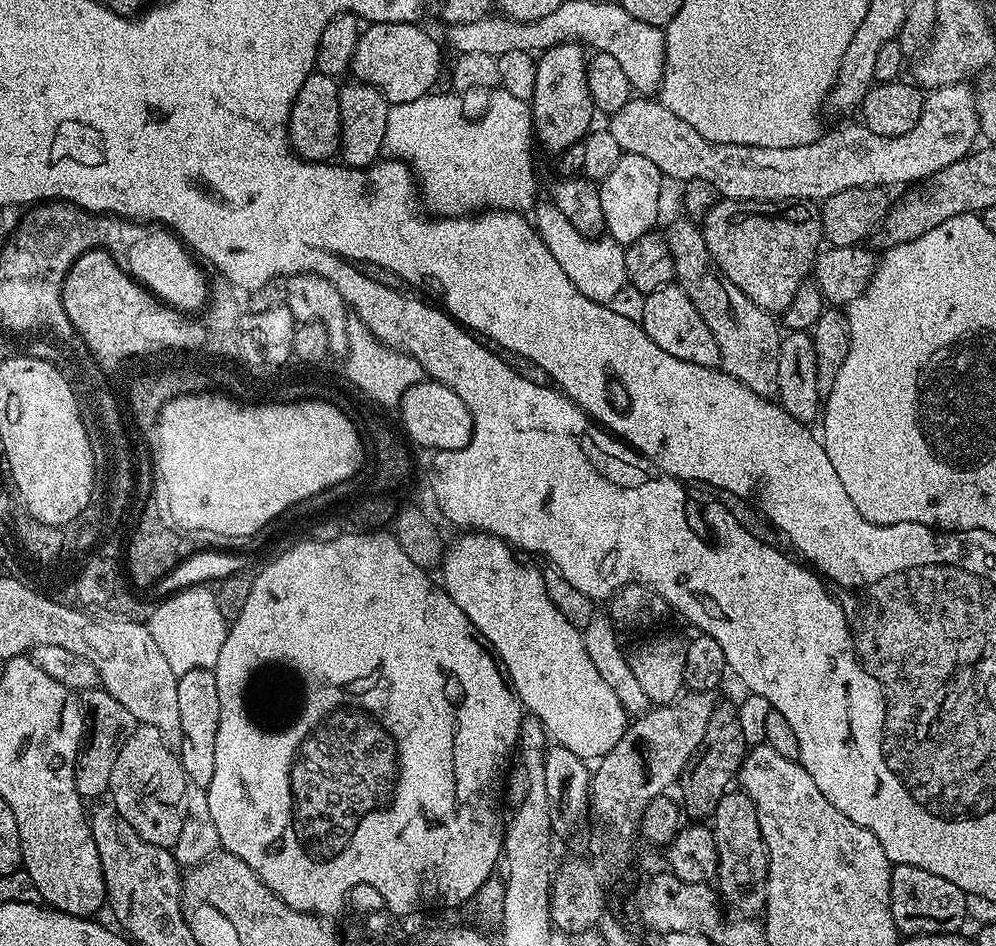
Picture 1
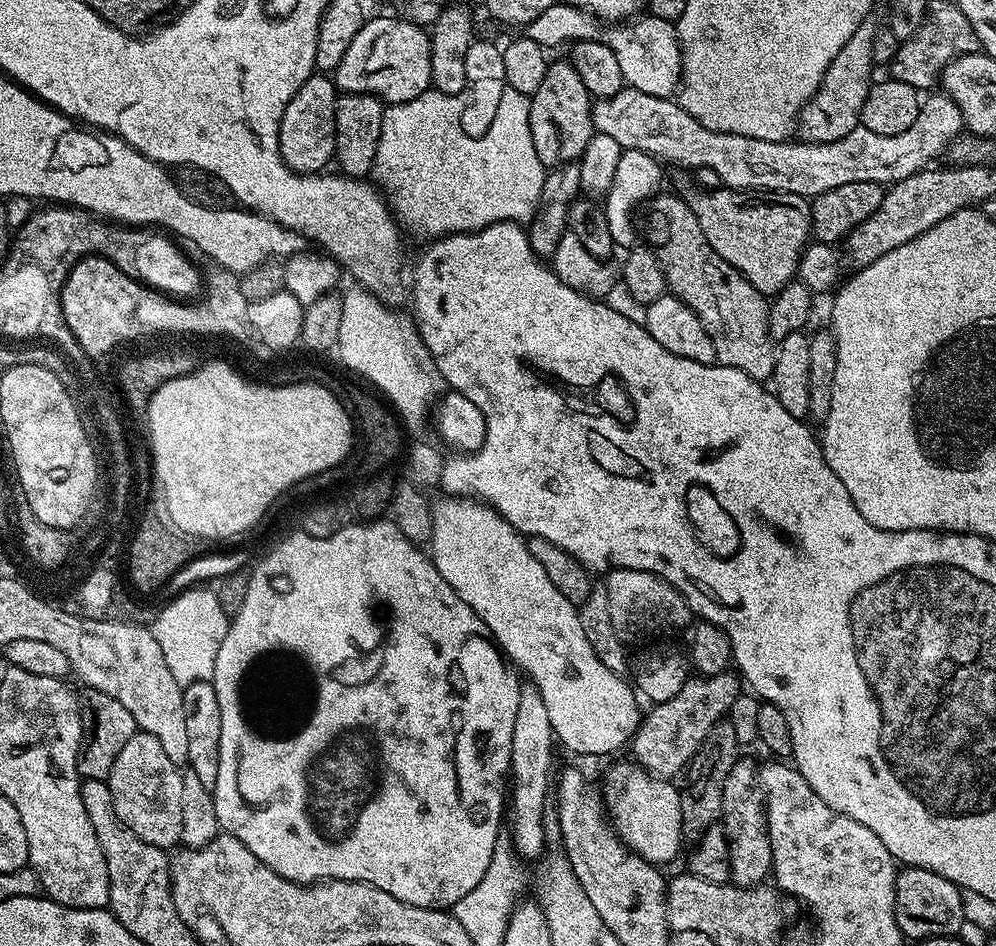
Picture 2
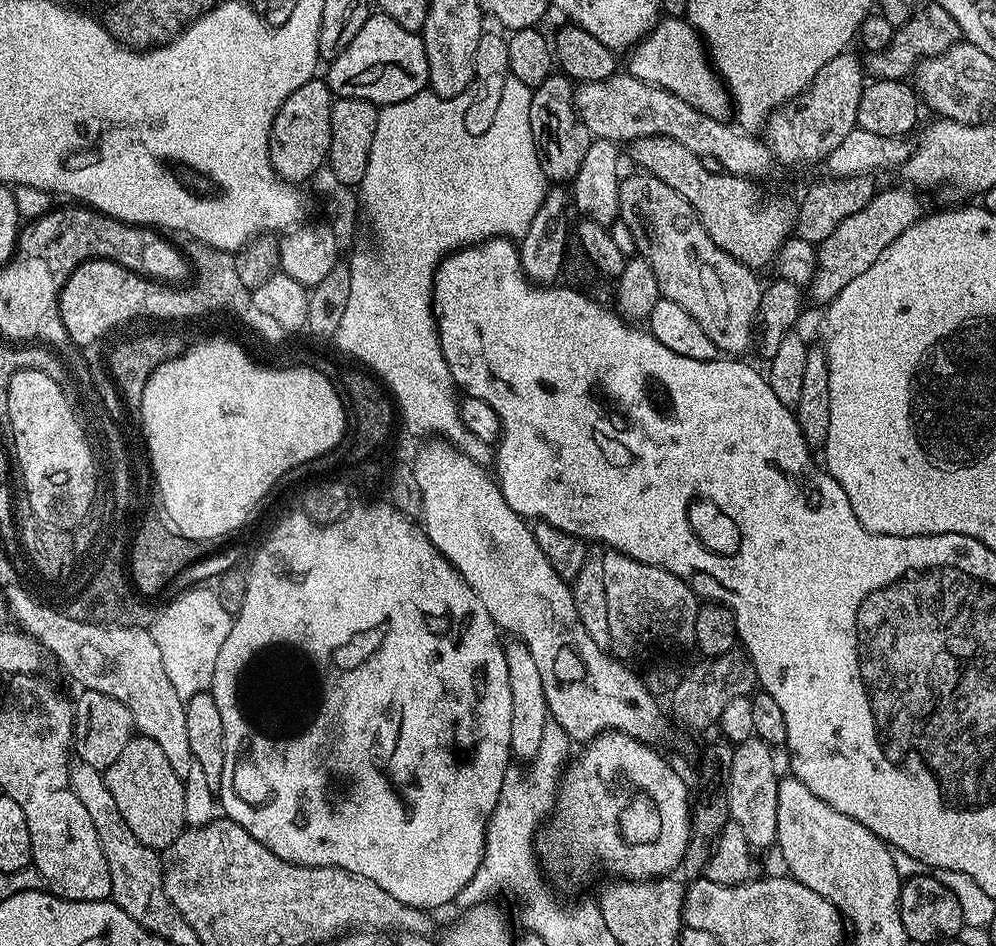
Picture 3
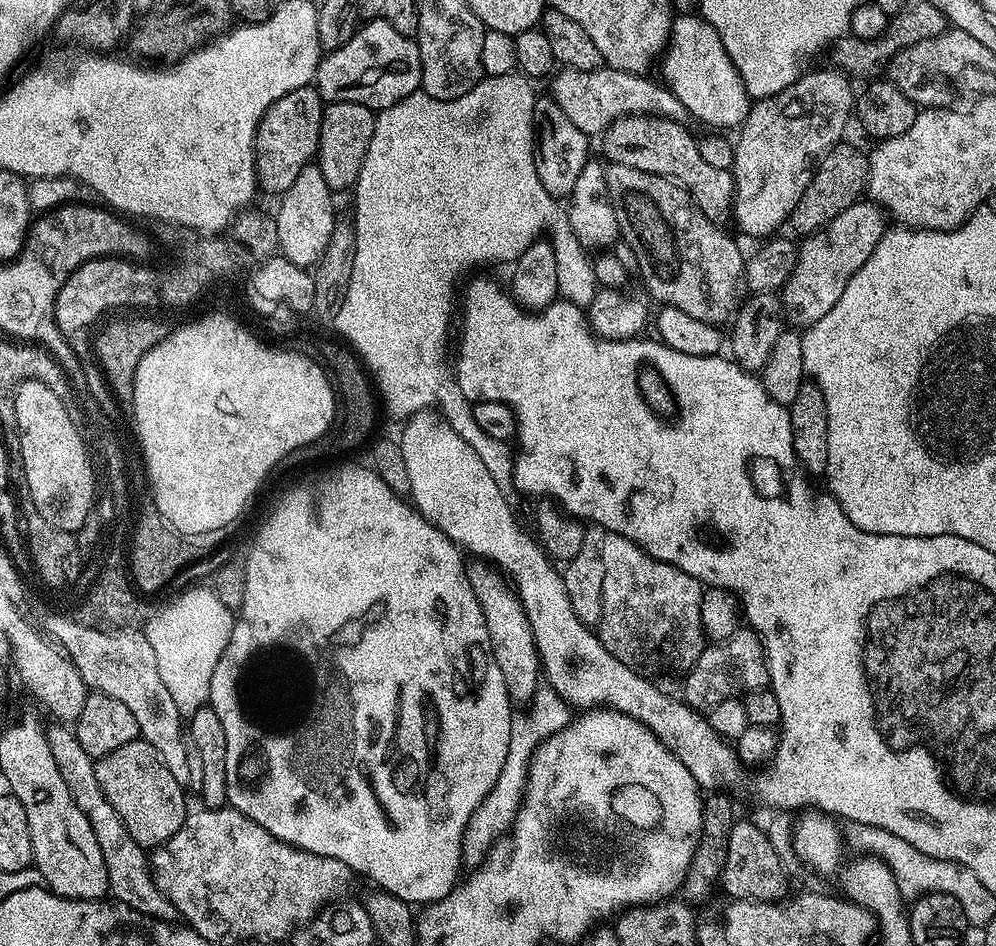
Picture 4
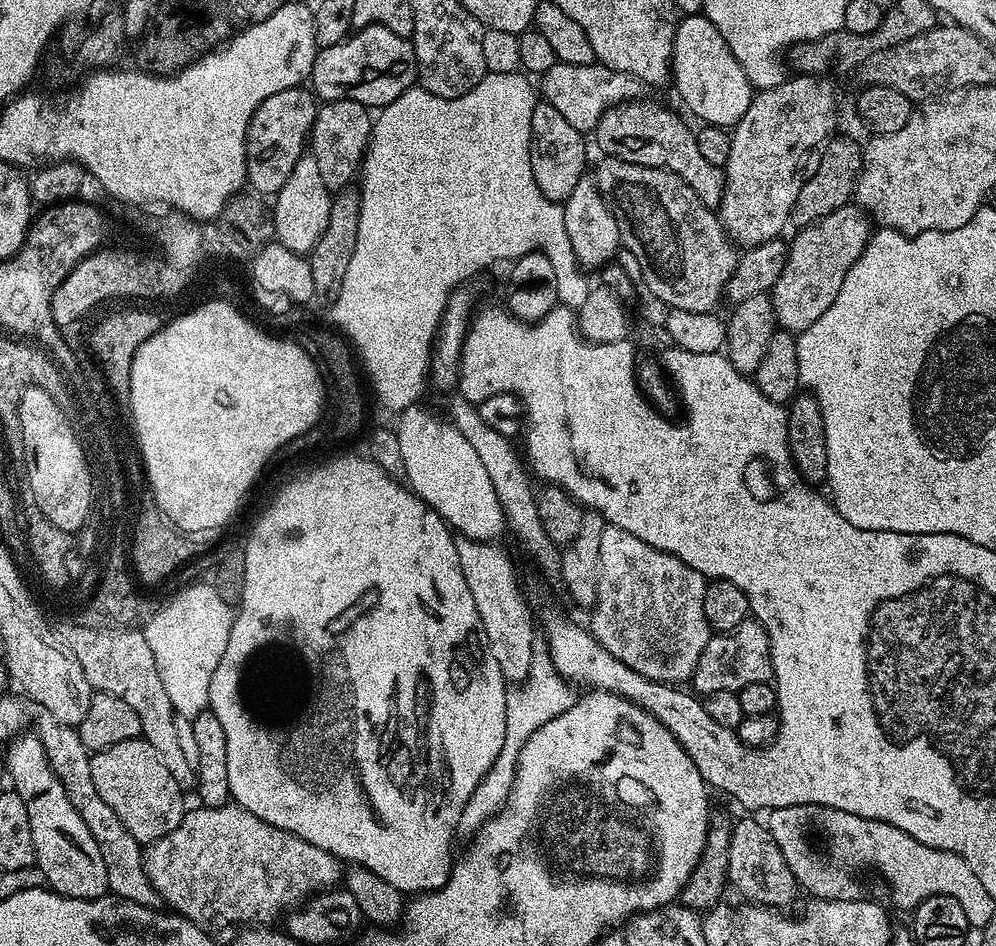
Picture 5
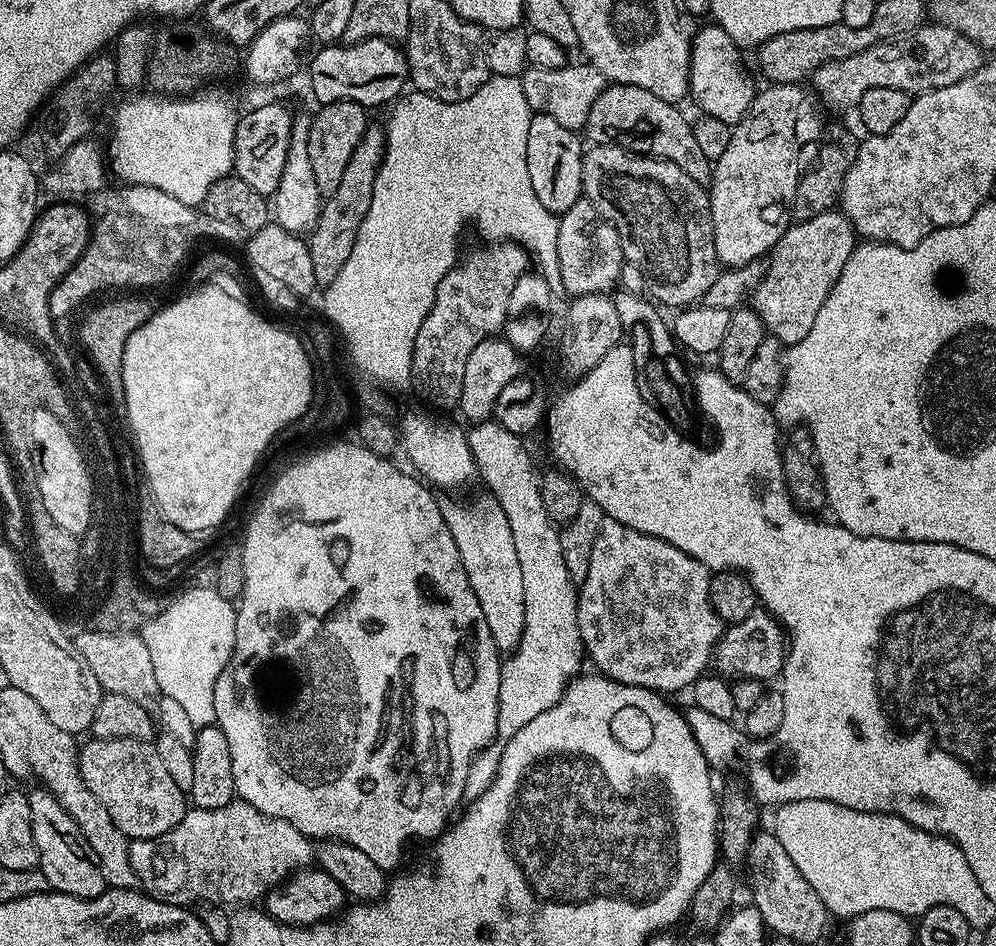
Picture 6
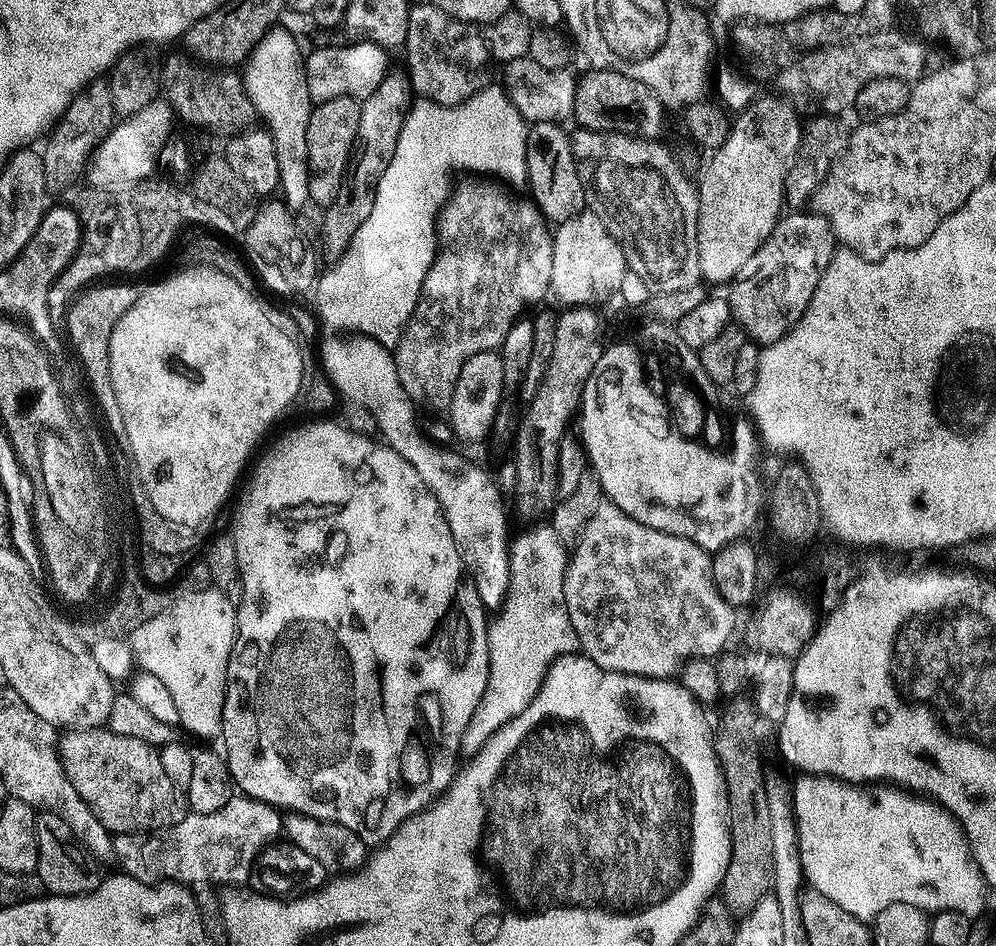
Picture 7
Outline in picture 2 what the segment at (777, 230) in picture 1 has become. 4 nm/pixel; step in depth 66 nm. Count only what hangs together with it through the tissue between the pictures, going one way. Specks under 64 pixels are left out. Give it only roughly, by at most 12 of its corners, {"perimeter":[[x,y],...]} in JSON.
{"perimeter":[[691,186],[706,242],[763,296],[797,279],[812,205]]}

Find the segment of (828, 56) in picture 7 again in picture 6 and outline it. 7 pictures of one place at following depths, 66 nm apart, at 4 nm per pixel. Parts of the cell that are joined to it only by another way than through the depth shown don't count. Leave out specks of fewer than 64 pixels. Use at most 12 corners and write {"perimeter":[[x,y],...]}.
{"perimeter":[[928,22],[811,73],[832,108],[952,86],[980,45]]}

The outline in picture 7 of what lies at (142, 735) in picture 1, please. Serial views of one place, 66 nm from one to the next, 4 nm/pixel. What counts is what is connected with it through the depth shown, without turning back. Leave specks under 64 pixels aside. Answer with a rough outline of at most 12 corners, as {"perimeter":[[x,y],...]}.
{"perimeter":[[106,726],[60,736],[74,790],[108,832],[179,822],[152,745]]}

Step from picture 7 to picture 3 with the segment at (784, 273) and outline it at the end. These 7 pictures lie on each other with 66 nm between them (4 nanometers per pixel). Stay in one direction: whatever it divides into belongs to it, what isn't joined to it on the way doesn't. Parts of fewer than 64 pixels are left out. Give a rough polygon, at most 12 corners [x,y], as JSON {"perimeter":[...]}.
{"perimeter":[[911,187],[877,191],[818,245],[810,291],[831,304],[921,219]]}

